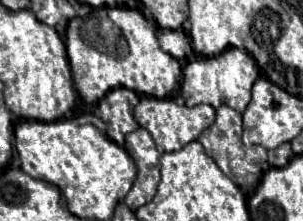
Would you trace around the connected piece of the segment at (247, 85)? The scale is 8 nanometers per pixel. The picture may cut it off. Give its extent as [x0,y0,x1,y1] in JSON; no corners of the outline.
[181,47,259,113]

